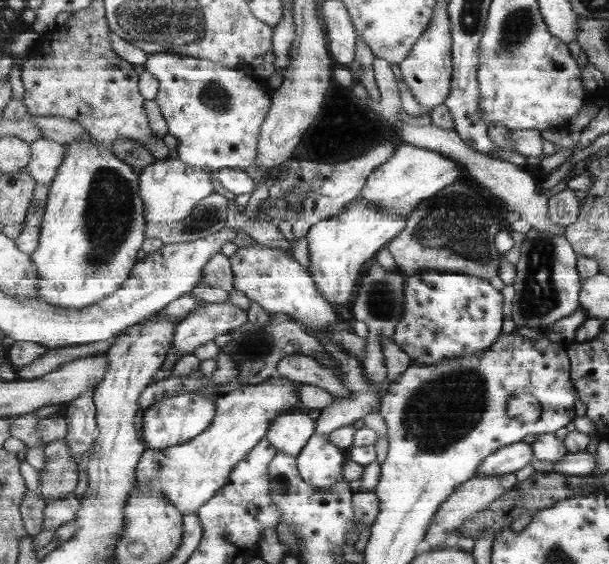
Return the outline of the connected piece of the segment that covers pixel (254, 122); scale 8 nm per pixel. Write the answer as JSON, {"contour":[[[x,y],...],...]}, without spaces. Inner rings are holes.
{"contour":[[[170,53],[148,56],[144,70],[151,72],[161,83],[155,102],[160,106],[168,124],[168,133],[177,139],[178,158],[190,166],[210,172],[238,169],[255,178],[255,188],[260,188],[267,177],[256,168],[261,129],[272,106],[272,91],[255,75],[245,75],[239,69],[228,68],[222,63]]]}

